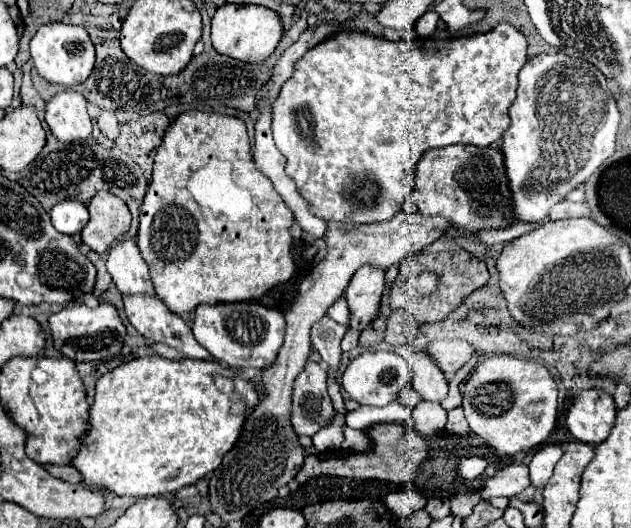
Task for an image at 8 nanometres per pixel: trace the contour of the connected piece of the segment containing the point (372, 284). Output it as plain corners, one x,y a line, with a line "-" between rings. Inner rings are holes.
362,267
358,273
352,275
346,287
352,329
362,331
366,325
374,321
384,285
386,279
382,271
366,271
366,267

